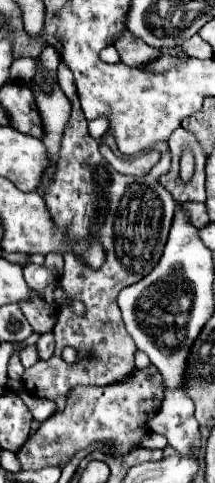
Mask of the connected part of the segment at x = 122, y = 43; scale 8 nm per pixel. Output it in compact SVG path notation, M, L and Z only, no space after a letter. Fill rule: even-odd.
M124 31L118 43L114 43L114 47L120 53L120 61L126 63L128 67L146 67L148 63L158 59L158 55L162 55L162 51L146 45L142 39L134 37L130 31Z

